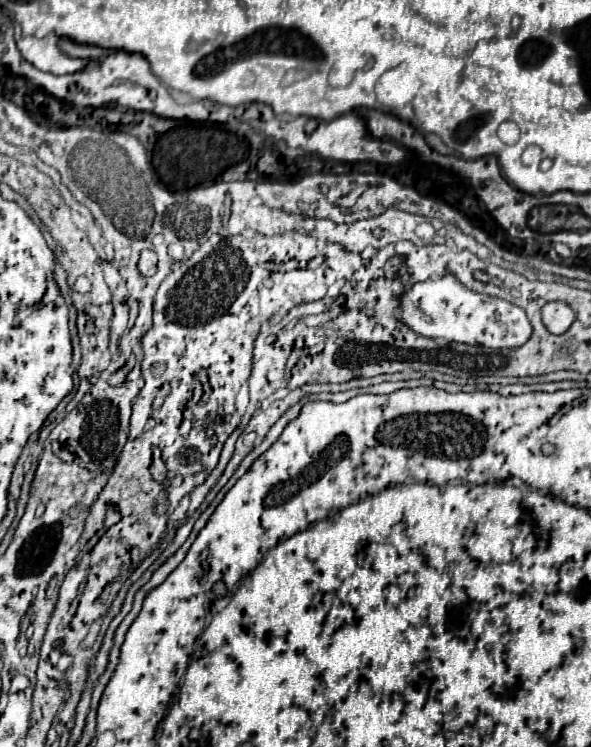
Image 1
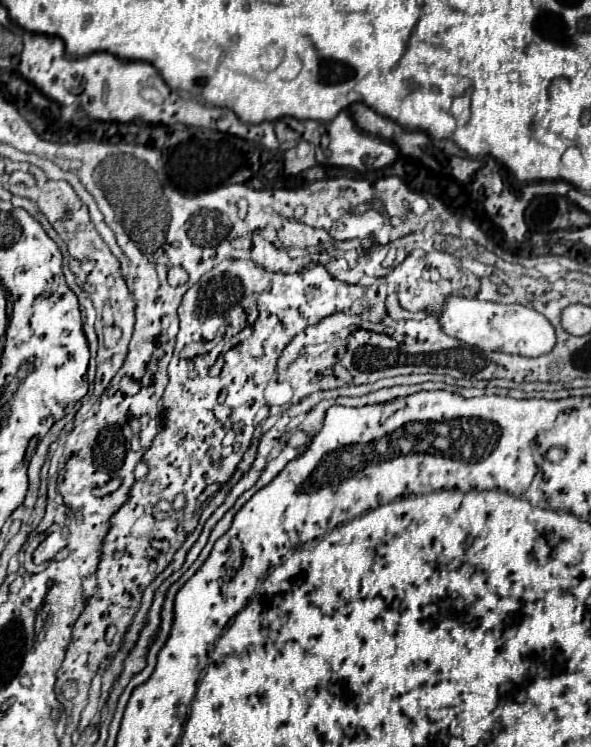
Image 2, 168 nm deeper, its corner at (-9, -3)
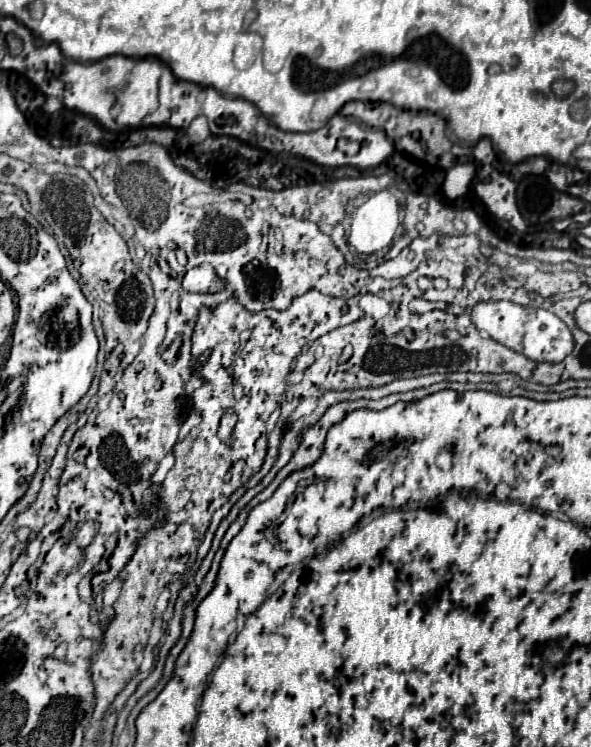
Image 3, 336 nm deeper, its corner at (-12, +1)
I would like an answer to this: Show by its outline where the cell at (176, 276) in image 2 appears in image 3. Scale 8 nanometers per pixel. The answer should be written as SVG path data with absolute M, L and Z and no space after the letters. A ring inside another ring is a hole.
M204 263L188 271L182 279L182 289L190 293L218 293L226 287L224 279L216 275L212 265Z

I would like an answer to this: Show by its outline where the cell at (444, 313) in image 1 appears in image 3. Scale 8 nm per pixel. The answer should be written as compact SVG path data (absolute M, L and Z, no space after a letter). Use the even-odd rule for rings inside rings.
M496 301L496 303L478 303L472 309L472 321L474 325L488 333L492 339L502 343L504 347L524 353L532 361L544 361L544 363L560 363L568 353L574 349L574 339L570 329L560 321L554 313L546 309L536 307L522 307L510 301Z

